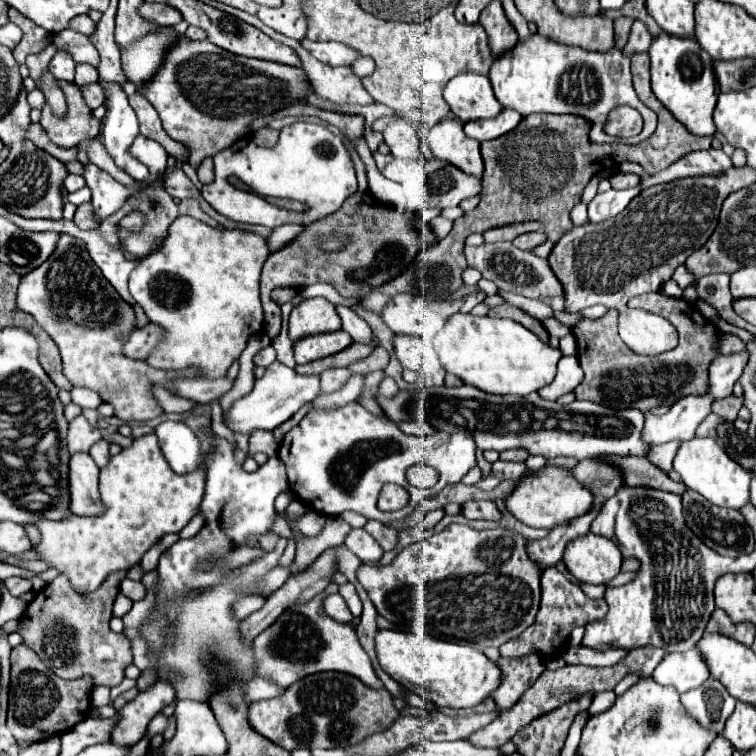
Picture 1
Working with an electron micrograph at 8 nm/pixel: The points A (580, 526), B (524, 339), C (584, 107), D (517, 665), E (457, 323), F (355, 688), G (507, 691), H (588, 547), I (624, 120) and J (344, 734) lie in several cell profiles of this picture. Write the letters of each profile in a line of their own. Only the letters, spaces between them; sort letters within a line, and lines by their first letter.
A
B E
C
D G
F J
H
I

